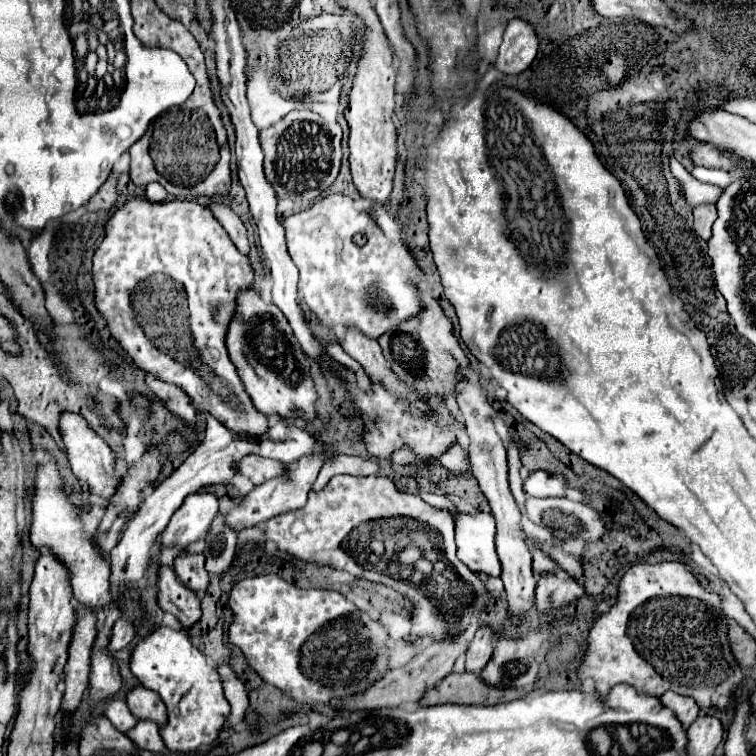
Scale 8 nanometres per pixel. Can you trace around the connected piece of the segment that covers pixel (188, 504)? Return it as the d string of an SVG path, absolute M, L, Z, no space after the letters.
M199 491L187 495L183 505L171 517L167 529L161 533L157 547L173 547L181 543L183 549L187 549L193 541L205 535L217 511L219 511L219 499L213 493Z

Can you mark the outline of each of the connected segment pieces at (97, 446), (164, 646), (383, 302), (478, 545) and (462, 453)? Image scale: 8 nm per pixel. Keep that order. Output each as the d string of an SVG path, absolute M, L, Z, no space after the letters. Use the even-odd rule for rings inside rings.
M63 411L59 415L59 433L67 447L67 457L73 473L89 485L91 493L99 497L111 497L111 493L115 493L115 485L119 485L121 481L121 475L115 469L115 455L109 449L109 445L89 427L85 417L71 411Z
M159 627L145 641L141 641L131 657L131 671L151 691L159 693L167 705L169 723L161 729L161 737L169 751L195 751L215 743L219 729L229 713L229 703L223 695L223 685L213 667L207 665L205 655L193 647L189 635L179 629Z
M329 195L309 209L287 217L283 223L289 255L299 269L297 289L319 323L327 329L335 325L357 327L363 335L379 339L389 329L423 311L419 297L423 267L405 243L387 239L375 221L369 231L361 231L359 225L365 225L365 211L359 211L355 201L345 195ZM355 233L367 235L363 247L355 245Z
M447 511L455 521L455 543L457 543L457 557L465 563L471 571L481 571L493 577L499 577L501 565L495 553L495 519L489 513L463 513L463 511Z
M453 443L441 457L437 457L437 463L453 473L471 473L471 465L467 463L467 451L459 443Z

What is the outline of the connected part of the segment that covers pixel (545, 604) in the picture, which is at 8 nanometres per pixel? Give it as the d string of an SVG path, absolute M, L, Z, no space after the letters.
M557 567L557 571L553 571L553 573L539 575L539 583L535 589L537 609L539 609L539 613L543 613L549 607L567 605L567 603L579 599L583 593L585 593L583 585L575 577L565 573L561 567Z

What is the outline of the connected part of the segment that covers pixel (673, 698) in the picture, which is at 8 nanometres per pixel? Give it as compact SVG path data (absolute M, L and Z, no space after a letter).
M667 691L665 695L661 695L661 701L663 705L667 705L669 709L675 711L675 715L683 721L683 725L691 725L697 715L699 715L699 705L695 703L695 699L691 697L685 697L685 695L679 695L679 693L673 693L673 691Z

